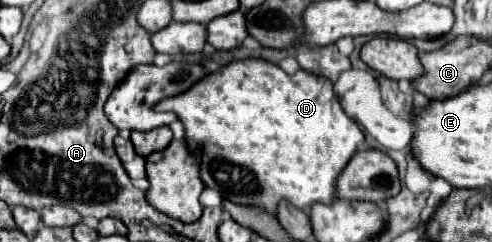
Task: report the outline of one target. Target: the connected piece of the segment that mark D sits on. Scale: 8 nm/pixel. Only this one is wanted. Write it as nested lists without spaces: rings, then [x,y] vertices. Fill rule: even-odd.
[[[245,59],[225,65],[221,71],[207,75],[187,93],[163,99],[155,111],[175,111],[185,125],[187,143],[195,149],[203,145],[201,179],[207,187],[219,191],[227,201],[247,207],[263,207],[273,217],[281,199],[301,211],[313,203],[331,203],[337,193],[337,177],[365,141],[359,125],[347,117],[333,95],[329,79],[299,69],[287,75],[277,65],[263,59]]]

